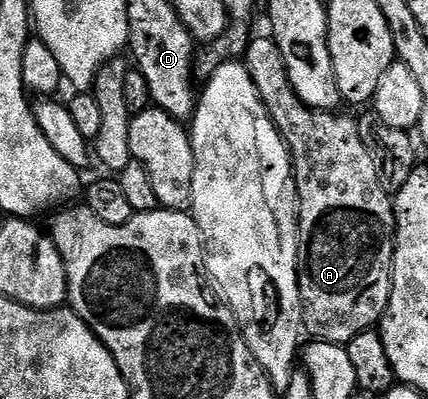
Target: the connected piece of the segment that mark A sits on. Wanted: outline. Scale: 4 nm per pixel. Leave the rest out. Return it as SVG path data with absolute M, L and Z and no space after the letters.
M268 35L250 39L243 63L249 69L279 134L293 158L297 178L299 223L297 226L297 262L301 287L303 328L313 340L348 346L360 332L380 325L389 305L393 285L393 251L395 250L395 214L390 193L386 192L377 173L373 155L359 134L359 123L336 111L320 112L307 106L295 94L283 54Z

